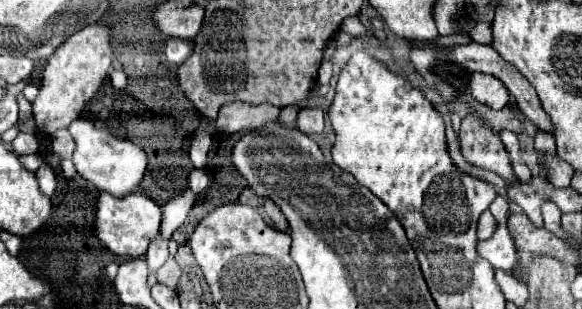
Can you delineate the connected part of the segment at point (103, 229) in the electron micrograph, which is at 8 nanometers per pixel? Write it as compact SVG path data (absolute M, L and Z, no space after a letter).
M100 193L96 199L96 217L92 223L94 237L106 245L112 253L124 257L142 257L148 249L148 243L160 231L160 207L142 193L130 193L124 197L114 197Z

